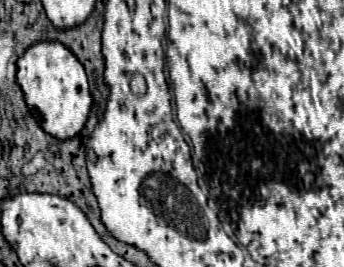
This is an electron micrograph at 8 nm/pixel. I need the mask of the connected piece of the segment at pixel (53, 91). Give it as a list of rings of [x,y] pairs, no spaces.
[[[40,41],[18,59],[18,85],[24,91],[26,103],[38,109],[40,125],[56,139],[76,137],[92,109],[92,93],[88,75],[76,55],[58,41]]]

